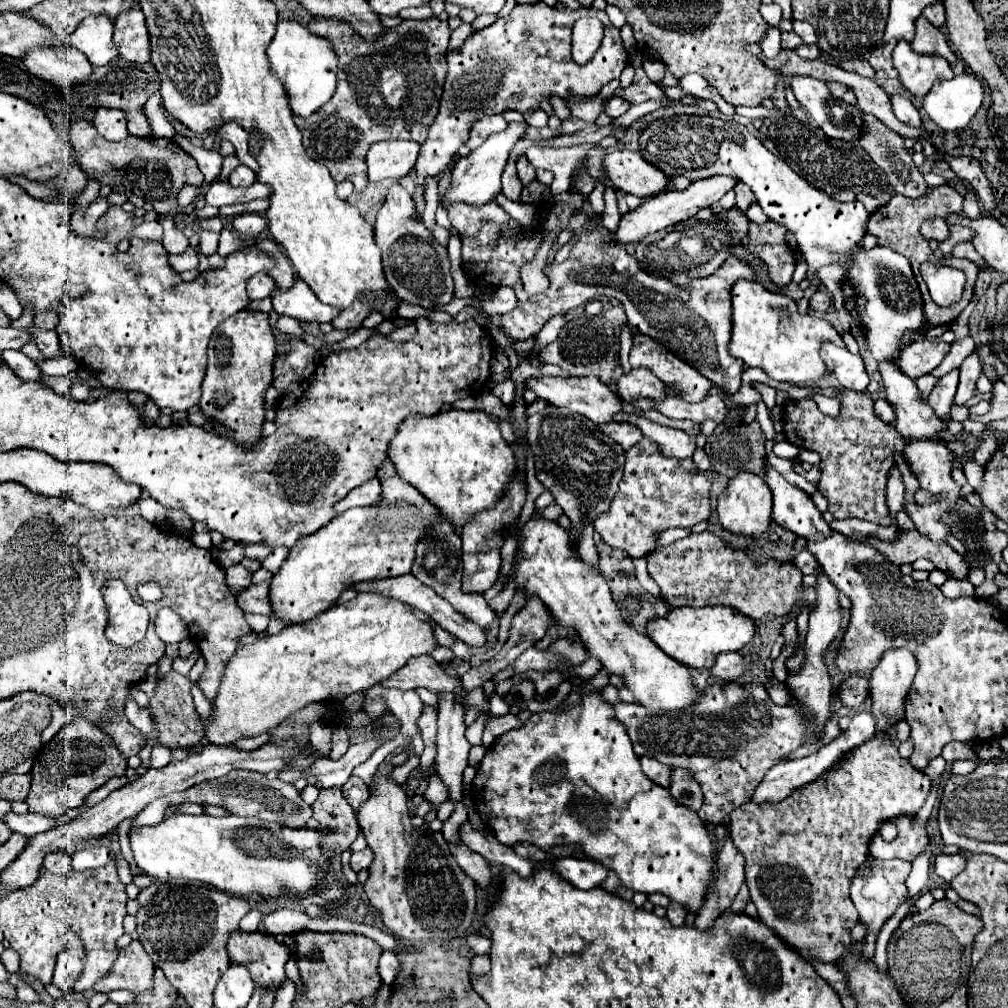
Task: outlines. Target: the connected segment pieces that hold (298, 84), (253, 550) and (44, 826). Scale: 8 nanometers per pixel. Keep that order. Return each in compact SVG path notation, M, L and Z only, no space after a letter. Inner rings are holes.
M286 18L278 20L276 34L268 44L268 58L274 74L280 78L282 86L288 90L290 108L296 116L310 116L320 106L324 106L334 90L336 90L336 74L338 74L338 60L332 48L332 42L324 36L310 32L298 20Z
M248 544L246 546L246 558L254 558L254 560L264 560L268 554L272 552L272 548L268 548L268 544Z
M12 810L4 816L4 824L8 824L10 832L18 832L22 836L34 836L46 830L52 830L56 818L36 816L36 814L14 814Z

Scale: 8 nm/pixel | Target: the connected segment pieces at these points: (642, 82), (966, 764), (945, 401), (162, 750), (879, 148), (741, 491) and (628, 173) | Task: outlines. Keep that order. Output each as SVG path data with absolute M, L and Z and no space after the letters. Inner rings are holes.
M643 68L636 70L636 78L632 82L630 88L618 88L614 92L614 96L620 96L624 100L628 100L630 104L640 104L640 102L646 102L646 100L666 100L664 92L660 90L660 86L656 86L644 72Z
M958 760L958 762L952 764L952 774L966 776L966 774L970 774L974 768L976 768L976 762L974 762L974 760Z
M954 368L952 372L948 372L946 376L942 376L938 380L938 384L934 386L934 390L928 396L928 404L932 406L932 410L936 412L936 416L946 418L956 394L956 384L958 384L958 368Z
M154 744L154 748L152 748L152 756L150 756L150 764L152 764L152 768L166 766L166 764L170 762L170 752L172 752L172 750L168 750L166 746L162 746L162 744Z
M862 114L864 118L864 132L860 132L860 146L868 152L868 156L872 156L872 160L878 164L878 168L886 174L888 184L898 192L904 194L908 198L920 198L926 194L928 186L920 174L920 170L916 168L916 164L912 162L912 154L904 148L904 138L896 132L892 132L888 126L884 126L880 120L876 120L872 114Z
M738 472L738 476L728 480L726 490L718 496L716 510L720 516L722 528L736 532L736 534L750 536L750 538L760 538L770 526L772 492L770 492L768 484L760 476L756 476L754 472Z
M614 150L604 156L602 166L614 188L634 196L658 194L668 184L668 176L648 164L638 152Z

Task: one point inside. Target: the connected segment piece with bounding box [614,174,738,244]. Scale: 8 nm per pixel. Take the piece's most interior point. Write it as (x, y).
(666, 209)

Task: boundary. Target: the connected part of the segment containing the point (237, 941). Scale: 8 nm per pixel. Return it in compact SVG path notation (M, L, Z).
M232 932L228 940L228 956L232 964L242 964L250 970L256 986L278 990L284 984L284 964L288 948L264 932Z

